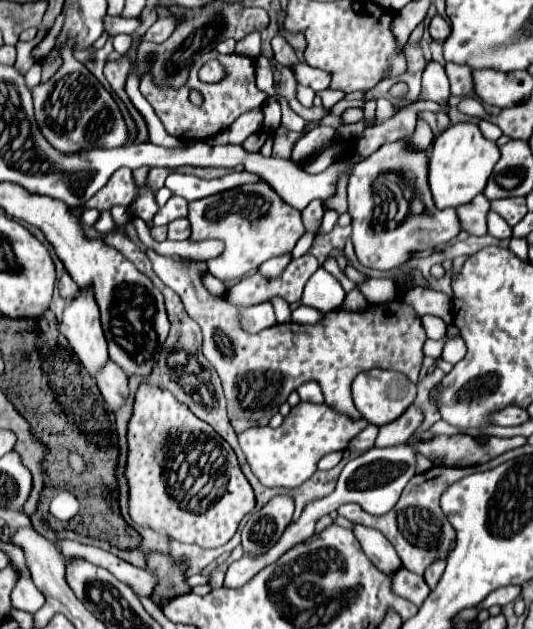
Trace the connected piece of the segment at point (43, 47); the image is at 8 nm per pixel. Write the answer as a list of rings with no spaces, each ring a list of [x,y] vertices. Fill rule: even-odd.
[[[59,16],[59,18],[55,20],[55,26],[51,28],[49,36],[45,36],[45,40],[43,40],[41,44],[37,44],[37,48],[33,50],[33,58],[35,58],[35,60],[41,60],[41,58],[43,58],[43,56],[53,48],[53,44],[55,44],[55,36],[59,34],[61,24],[63,24],[63,16]]]

